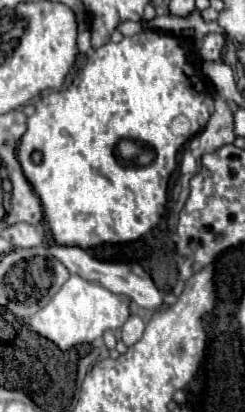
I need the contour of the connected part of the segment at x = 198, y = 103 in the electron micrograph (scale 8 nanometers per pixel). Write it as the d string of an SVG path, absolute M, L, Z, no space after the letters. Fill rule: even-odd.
M144 30L144 32L140 32L140 34L132 36L132 38L124 38L118 44L116 42L108 42L108 44L100 46L94 54L88 56L88 62L82 68L82 76L78 74L68 88L42 96L34 104L34 108L36 108L34 114L26 122L26 132L20 138L20 146L16 148L16 156L20 160L24 176L32 184L36 196L40 198L40 204L42 204L42 210L44 210L44 218L46 218L46 222L50 226L54 242L60 244L60 246L94 248L98 244L134 242L134 240L144 236L148 230L152 230L160 222L160 218L164 214L164 206L166 206L166 178L176 168L176 152L182 148L182 144L190 136L194 136L196 132L200 132L206 126L210 114L214 112L214 94L206 86L202 76L196 74L196 64L186 58L186 50L184 50L184 40L182 38L176 38L172 34L158 32L158 30ZM32 152L40 152L42 154L42 162L40 164L32 162Z

